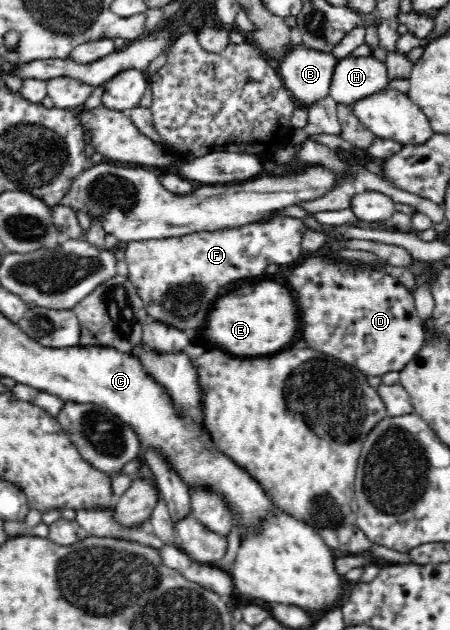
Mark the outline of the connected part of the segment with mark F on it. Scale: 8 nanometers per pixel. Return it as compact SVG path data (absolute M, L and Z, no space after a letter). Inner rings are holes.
M276 215L265 222L246 223L242 227L128 242L127 276L146 304L149 319L185 332L198 331L204 325L202 317L206 317L208 307L212 307L218 295L228 291L230 283L262 277L262 271L271 263L280 266L299 262L306 255L302 250L306 230L300 218Z

